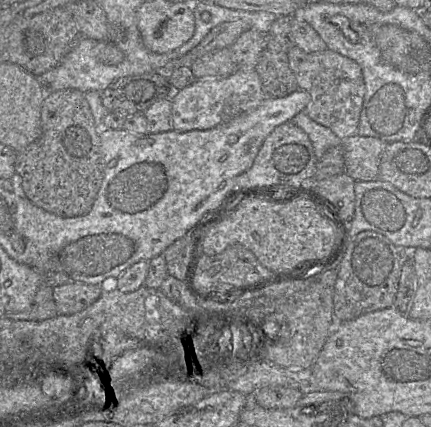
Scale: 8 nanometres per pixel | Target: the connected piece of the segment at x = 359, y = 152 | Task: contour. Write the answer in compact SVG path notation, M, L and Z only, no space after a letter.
M353 135L342 140L345 173L355 181L378 179L381 155L387 143L373 137Z

